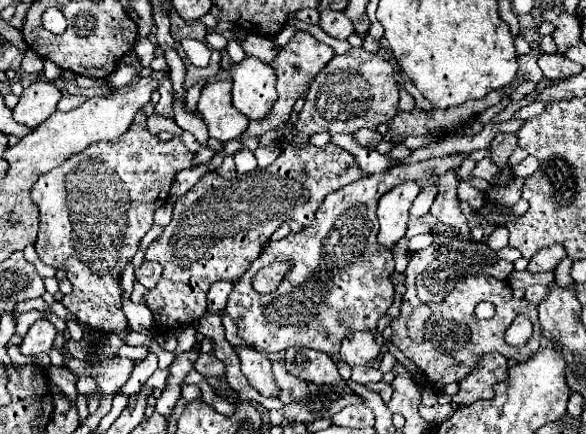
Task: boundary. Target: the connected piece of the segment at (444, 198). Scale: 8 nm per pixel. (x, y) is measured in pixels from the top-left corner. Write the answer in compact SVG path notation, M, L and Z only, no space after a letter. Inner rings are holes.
M448 171L446 175L440 177L438 181L438 195L434 199L434 205L430 209L430 213L444 225L452 225L458 229L462 239L470 239L470 229L466 223L466 217L460 211L460 199L456 195L458 189L458 179L454 171Z

